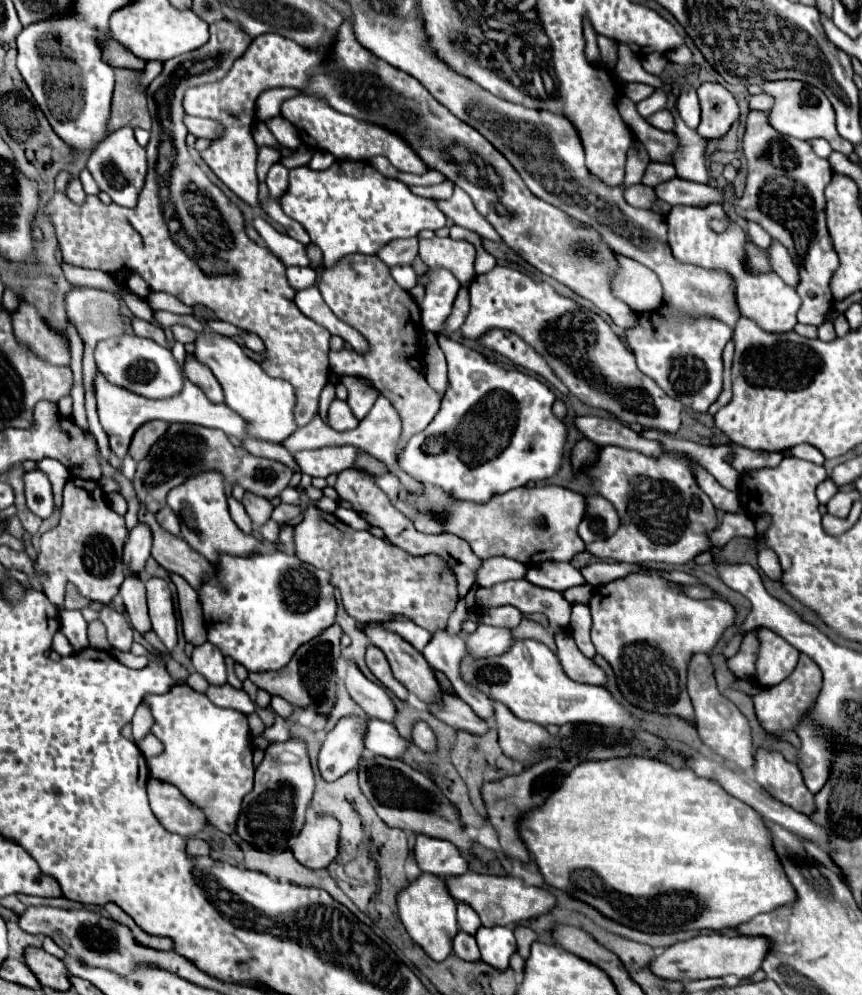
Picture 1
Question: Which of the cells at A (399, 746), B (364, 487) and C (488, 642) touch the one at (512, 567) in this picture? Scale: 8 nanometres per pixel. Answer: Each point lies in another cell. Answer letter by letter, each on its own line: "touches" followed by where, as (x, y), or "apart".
A: apart
B: touches (477, 571)
C: apart

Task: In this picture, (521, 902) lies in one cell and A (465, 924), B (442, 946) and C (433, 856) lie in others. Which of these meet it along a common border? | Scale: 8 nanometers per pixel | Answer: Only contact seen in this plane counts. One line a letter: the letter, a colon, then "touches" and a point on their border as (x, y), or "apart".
A: touches (474, 909)
B: touches (449, 891)
C: touches (458, 875)

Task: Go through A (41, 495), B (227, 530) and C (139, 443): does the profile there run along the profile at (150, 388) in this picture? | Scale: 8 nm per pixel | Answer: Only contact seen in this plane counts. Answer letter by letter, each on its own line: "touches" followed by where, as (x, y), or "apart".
A: apart
B: apart
C: apart

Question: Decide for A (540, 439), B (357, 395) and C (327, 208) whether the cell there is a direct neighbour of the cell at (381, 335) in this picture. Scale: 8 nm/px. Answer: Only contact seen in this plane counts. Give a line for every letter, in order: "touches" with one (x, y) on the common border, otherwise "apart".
A: touches (424, 428)
B: touches (365, 378)
C: touches (350, 254)

